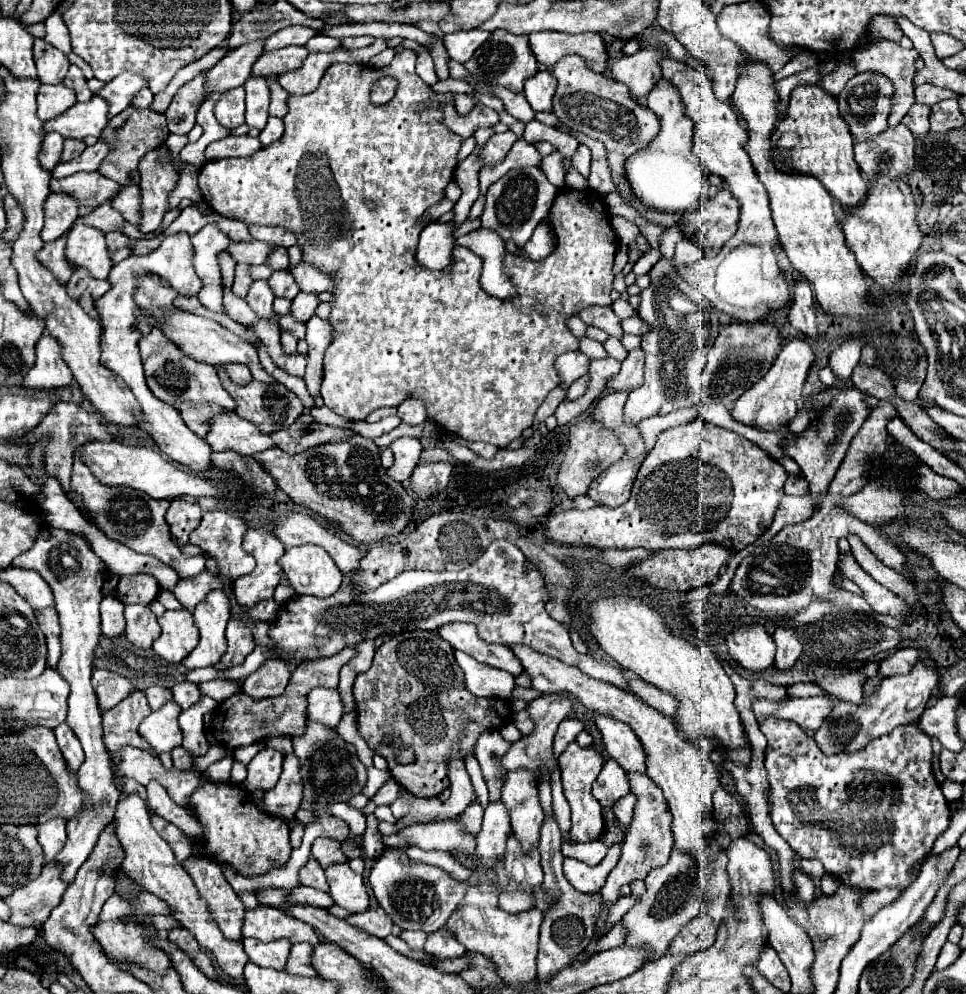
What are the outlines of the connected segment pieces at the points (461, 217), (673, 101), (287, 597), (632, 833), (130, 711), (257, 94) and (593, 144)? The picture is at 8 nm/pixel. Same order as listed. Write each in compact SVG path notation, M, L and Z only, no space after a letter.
M474 150L466 160L462 160L454 172L454 180L456 184L462 188L462 196L460 200L454 204L454 218L450 220L450 224L464 224L468 218L468 212L472 208L472 204L476 202L476 198L480 196L478 192L478 170L480 170L480 162L476 158L478 150Z
M660 80L658 88L650 92L650 96L646 98L646 106L658 116L660 132L646 148L638 150L634 156L626 160L624 164L626 180L630 182L634 196L646 208L668 214L694 212L710 200L708 194L710 174L702 164L702 160L698 160L698 156L694 156L692 152L692 122L684 116L678 92L674 92L674 88L666 84L666 80Z
M282 582L282 584L278 584L276 586L276 590L274 590L274 600L278 602L278 604L288 604L290 600L294 600L298 594L294 592L294 588L288 584L288 582Z
M628 772L628 782L630 782L632 792L638 798L636 800L636 806L634 806L634 820L632 820L632 824L626 830L626 840L624 840L622 856L620 856L616 868L608 874L606 884L598 892L602 896L602 908L596 914L596 930L594 930L594 936L592 936L586 952L582 952L582 954L576 956L576 960L574 960L576 966L588 962L592 956L598 954L596 952L596 946L598 946L598 940L602 938L602 934L604 934L604 920L608 916L608 910L618 902L620 888L624 884L630 884L630 882L638 880L638 878L646 878L652 868L662 866L668 860L670 850L674 846L674 838L672 838L672 816L670 816L670 810L666 806L666 798L664 798L662 790L648 776L644 776L640 772Z
M132 692L118 706L102 712L102 728L104 728L104 744L116 752L116 748L128 744L142 750L150 750L146 740L138 736L138 724L150 714L150 706L146 702L144 692Z
M250 76L244 84L246 90L246 124L250 128L262 130L268 120L268 100L270 90L262 76Z
M572 132L572 136L576 136L580 144L586 144L592 150L592 172L590 172L590 178L588 178L590 190L594 190L596 194L610 194L610 192L620 194L616 182L612 180L612 172L610 172L610 166L608 166L604 144L600 140L592 140L584 134Z

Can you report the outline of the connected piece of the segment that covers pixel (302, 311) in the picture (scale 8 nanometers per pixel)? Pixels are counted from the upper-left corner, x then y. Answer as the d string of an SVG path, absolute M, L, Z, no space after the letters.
M300 292L292 302L292 316L296 316L302 322L308 322L316 314L318 306L320 306L320 294Z

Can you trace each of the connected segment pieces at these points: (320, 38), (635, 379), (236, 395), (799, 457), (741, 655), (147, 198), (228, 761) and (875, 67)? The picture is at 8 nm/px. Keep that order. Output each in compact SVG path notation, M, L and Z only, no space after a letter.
M316 34L306 42L306 48L310 48L310 52L330 52L330 50L336 50L338 46L340 46L340 40L326 34Z
M636 348L622 362L620 372L606 382L606 392L634 390L638 384L642 384L642 376L644 376L644 352Z
M216 366L216 372L220 376L220 382L224 384L224 390L234 398L236 402L236 414L240 418L246 418L250 420L252 424L256 424L262 432L270 434L270 432L276 432L280 428L288 428L302 412L304 412L304 404L298 400L298 396L294 392L290 392L284 384L280 382L272 382L272 384L266 384L266 382L248 382L248 384L234 384L230 378L228 378L228 372L224 366Z
M856 388L838 390L838 394L832 400L832 406L816 422L816 426L810 428L810 430L804 430L796 440L792 440L784 448L784 454L794 458L798 462L798 466L802 468L804 478L810 484L812 492L822 492L822 490L826 490L830 486L840 462L846 456L850 440L854 438L854 434L858 432L862 422L868 418L870 408L862 402L862 398L864 398L864 394L860 390L856 390Z
M742 624L726 634L730 656L744 668L760 672L774 664L776 644L762 624Z
M166 146L146 154L140 164L140 188L142 188L142 234L154 232L164 214L168 212L168 196L178 184L178 172L174 166L158 164L158 152Z
M224 756L222 760L210 764L210 768L206 768L204 774L206 774L210 780L216 780L216 782L230 780L230 768L232 768L232 764L234 764L232 756Z
M882 40L878 44L870 44L870 48L860 48L856 50L856 54L852 56L852 66L856 72L876 72L882 74L886 78L890 78L892 86L894 86L894 94L892 94L892 112L888 116L888 126L898 126L900 120L904 118L904 114L910 110L910 106L914 104L914 88L912 88L912 78L914 78L914 60L918 58L918 54L914 54L912 50L904 50L900 44L890 42L890 40Z

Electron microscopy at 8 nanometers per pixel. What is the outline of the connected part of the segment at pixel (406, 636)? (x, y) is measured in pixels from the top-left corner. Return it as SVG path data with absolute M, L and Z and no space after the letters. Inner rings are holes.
M412 630L400 632L384 640L384 644L376 650L374 662L370 670L362 672L354 680L354 700L358 708L358 732L368 742L368 746L388 760L390 772L394 780L414 794L416 798L432 798L438 796L444 788L448 788L446 778L446 762L448 756L458 750L464 756L474 752L474 744L482 730L498 730L510 722L510 708L508 700L490 700L490 698L476 698L466 692L462 670L454 660L452 646L442 640L436 632L426 630ZM402 748L412 748L416 760L412 764L400 764L396 754Z

